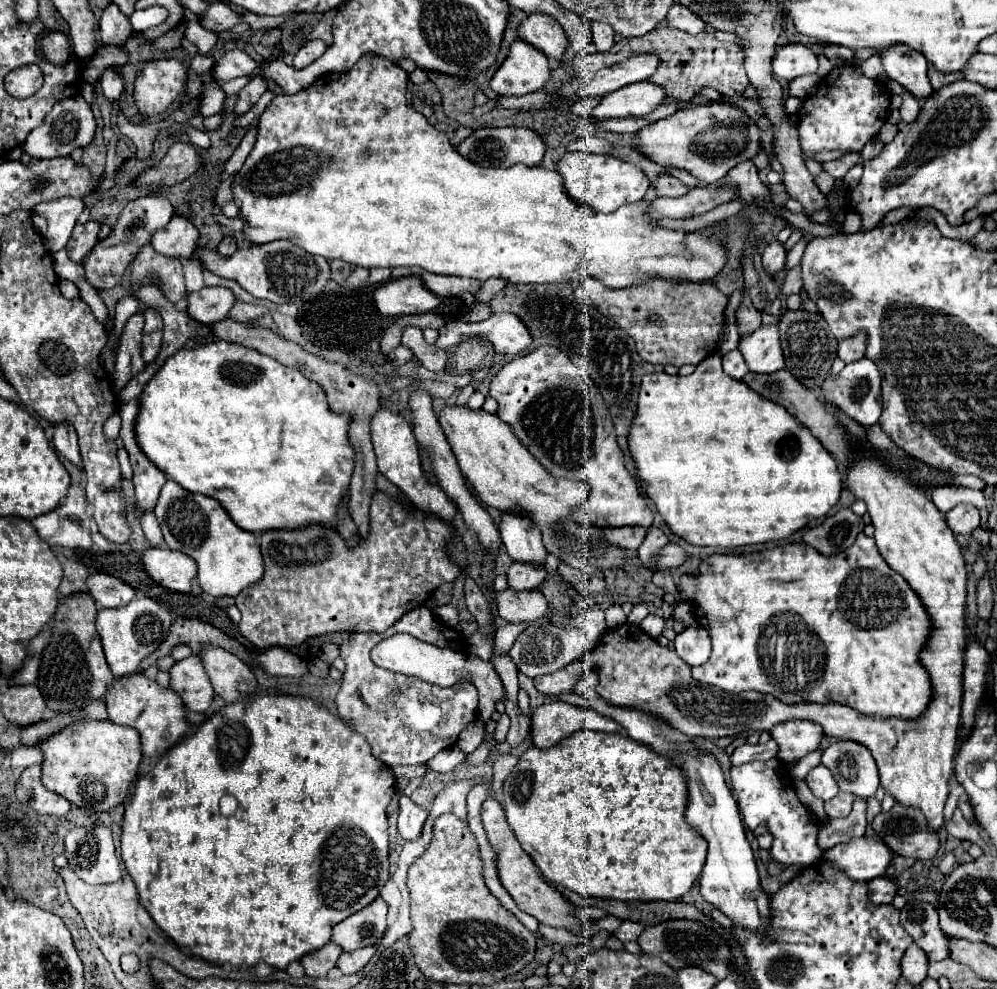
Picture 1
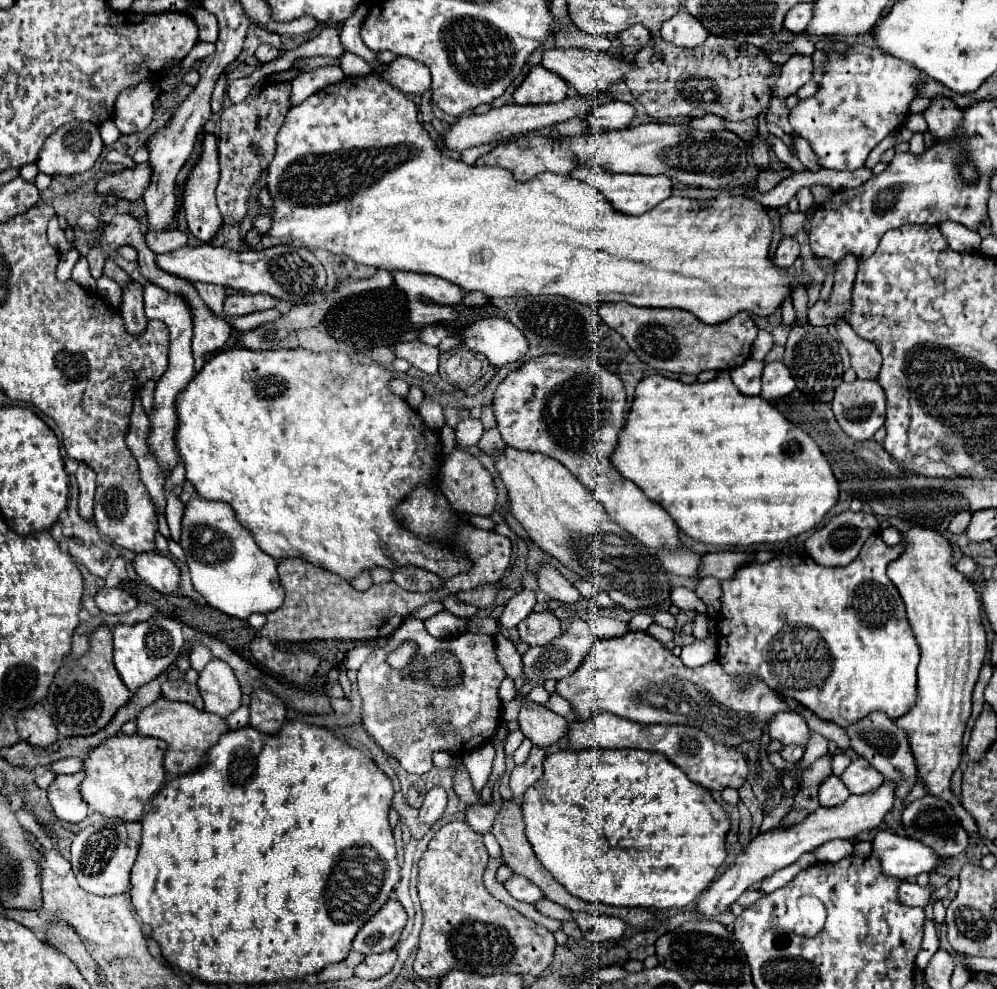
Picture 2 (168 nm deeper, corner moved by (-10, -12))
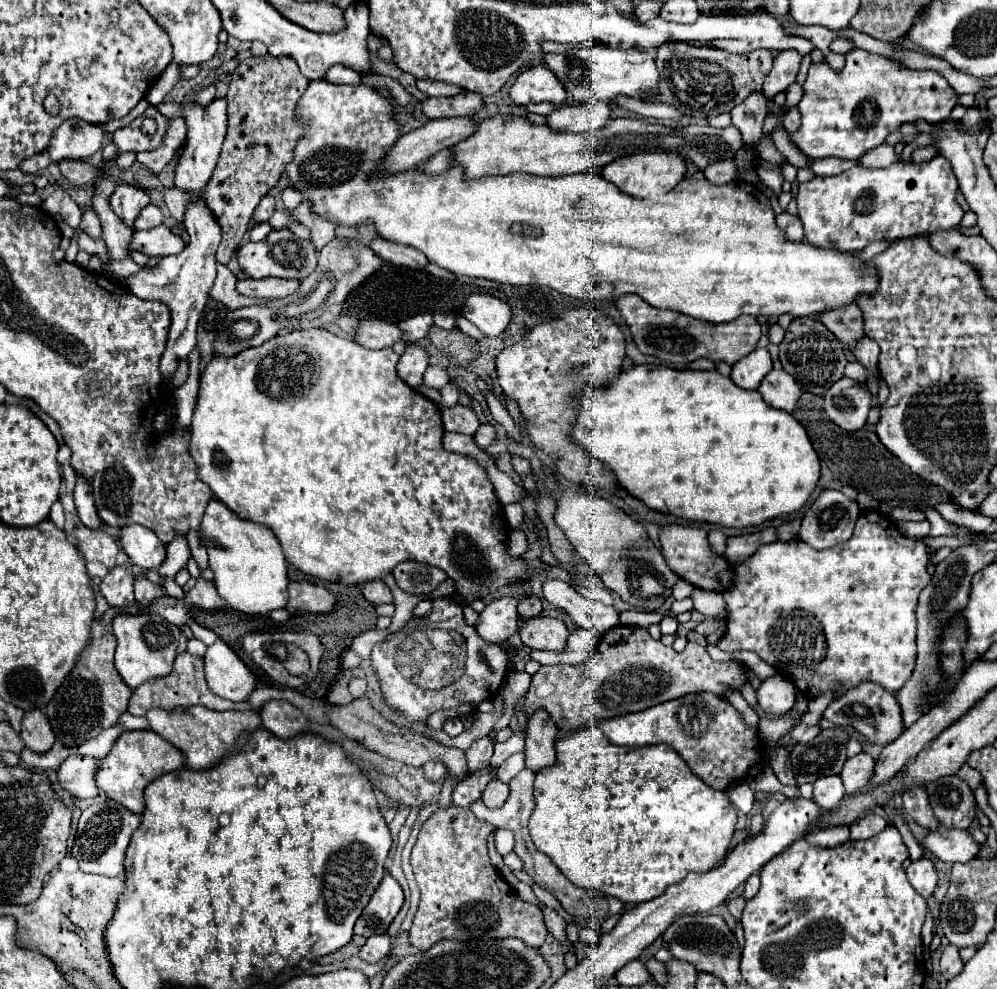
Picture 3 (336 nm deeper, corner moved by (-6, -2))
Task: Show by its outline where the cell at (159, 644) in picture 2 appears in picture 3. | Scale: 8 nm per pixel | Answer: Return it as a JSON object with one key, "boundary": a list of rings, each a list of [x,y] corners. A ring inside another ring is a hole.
{"boundary":[[[117,615],[113,619],[113,633],[117,637],[115,667],[131,689],[139,687],[143,681],[171,673],[175,651],[181,639],[179,627],[169,625],[159,615]]]}

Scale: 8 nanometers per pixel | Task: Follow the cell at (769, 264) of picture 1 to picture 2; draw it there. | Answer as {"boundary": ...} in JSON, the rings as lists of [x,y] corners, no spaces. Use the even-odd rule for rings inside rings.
{"boundary":[[[793,237],[781,239],[777,251],[775,251],[775,263],[781,267],[789,267],[799,257],[799,243]]]}

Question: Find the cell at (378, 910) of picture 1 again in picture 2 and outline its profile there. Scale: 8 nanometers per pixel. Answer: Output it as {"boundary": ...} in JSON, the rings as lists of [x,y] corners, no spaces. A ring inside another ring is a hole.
{"boundary":[[[389,899],[389,903],[385,903],[383,909],[379,909],[357,933],[357,937],[353,939],[353,951],[359,951],[363,955],[391,951],[399,941],[405,923],[407,913],[403,905],[395,899]]]}

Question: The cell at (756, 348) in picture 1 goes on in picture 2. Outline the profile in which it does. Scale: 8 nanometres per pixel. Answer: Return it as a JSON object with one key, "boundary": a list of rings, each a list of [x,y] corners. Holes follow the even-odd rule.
{"boundary":[[[781,361],[767,363],[763,369],[763,391],[761,397],[767,401],[779,401],[795,389],[795,381],[789,369]]]}

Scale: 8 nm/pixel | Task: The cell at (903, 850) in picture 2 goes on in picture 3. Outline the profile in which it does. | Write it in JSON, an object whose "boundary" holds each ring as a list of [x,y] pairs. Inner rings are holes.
{"boundary":[[[943,829],[943,833],[941,831],[927,833],[919,843],[945,863],[957,863],[957,861],[967,863],[979,851],[979,845],[973,841],[969,831],[961,829]]]}

